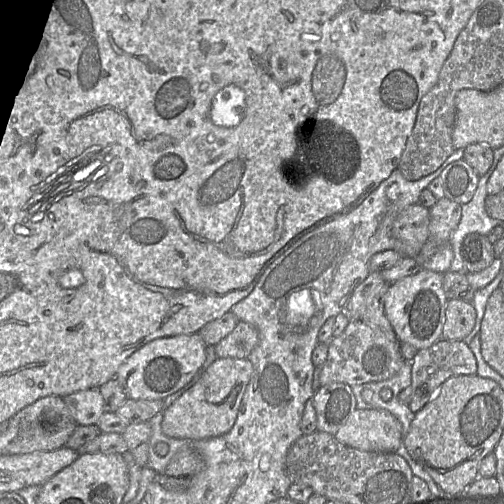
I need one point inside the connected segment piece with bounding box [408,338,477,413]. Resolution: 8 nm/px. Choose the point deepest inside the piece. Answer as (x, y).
(430, 367)

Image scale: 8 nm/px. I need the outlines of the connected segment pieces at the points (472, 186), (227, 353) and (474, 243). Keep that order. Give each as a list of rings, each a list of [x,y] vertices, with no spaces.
[[[464,159],[450,163],[439,175],[444,197],[460,205],[468,203],[475,193],[479,177]]]
[[[238,321],[235,328],[215,345],[217,358],[246,359],[259,341],[259,334],[252,325]]]
[[[470,233],[463,239],[460,256],[467,272],[482,271],[496,258],[487,237],[477,233]]]

